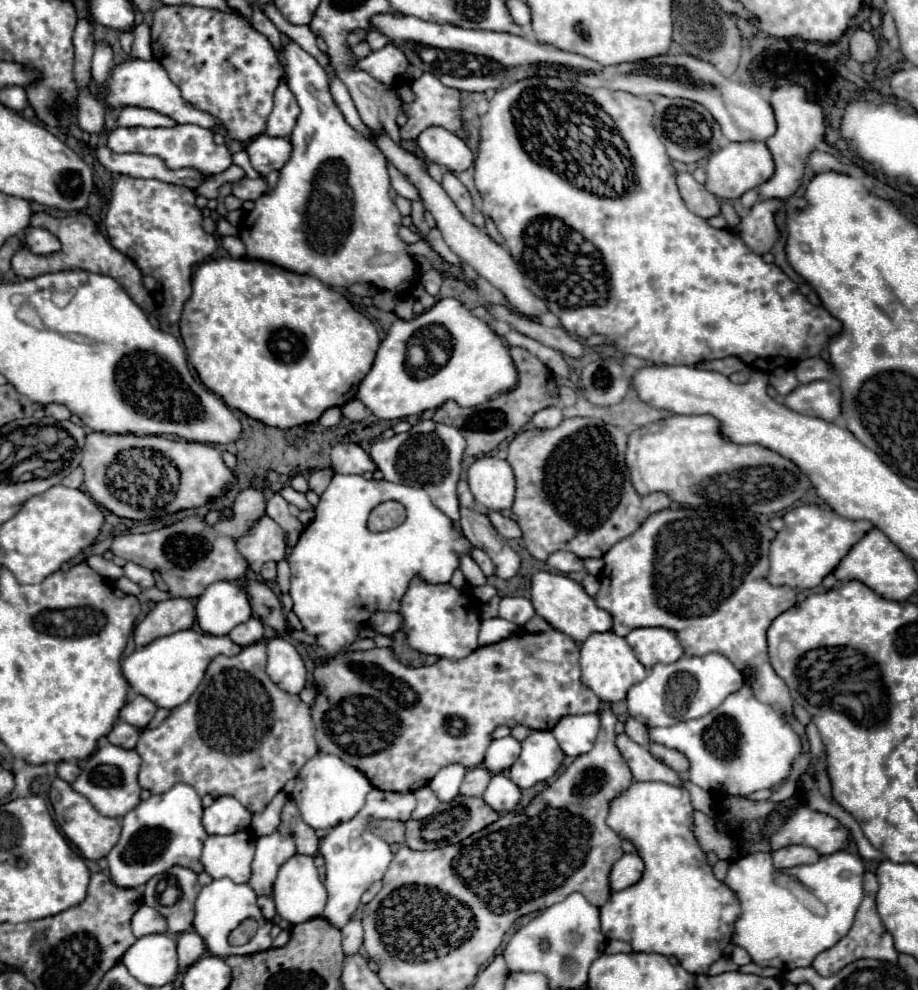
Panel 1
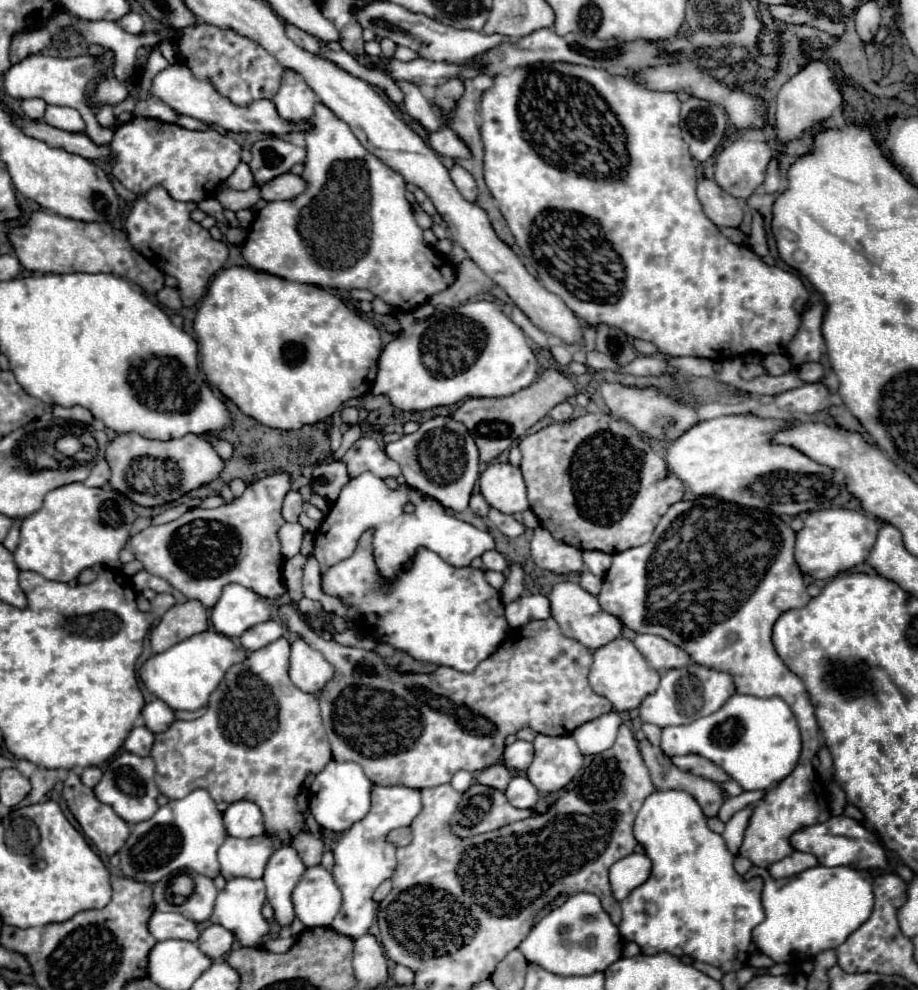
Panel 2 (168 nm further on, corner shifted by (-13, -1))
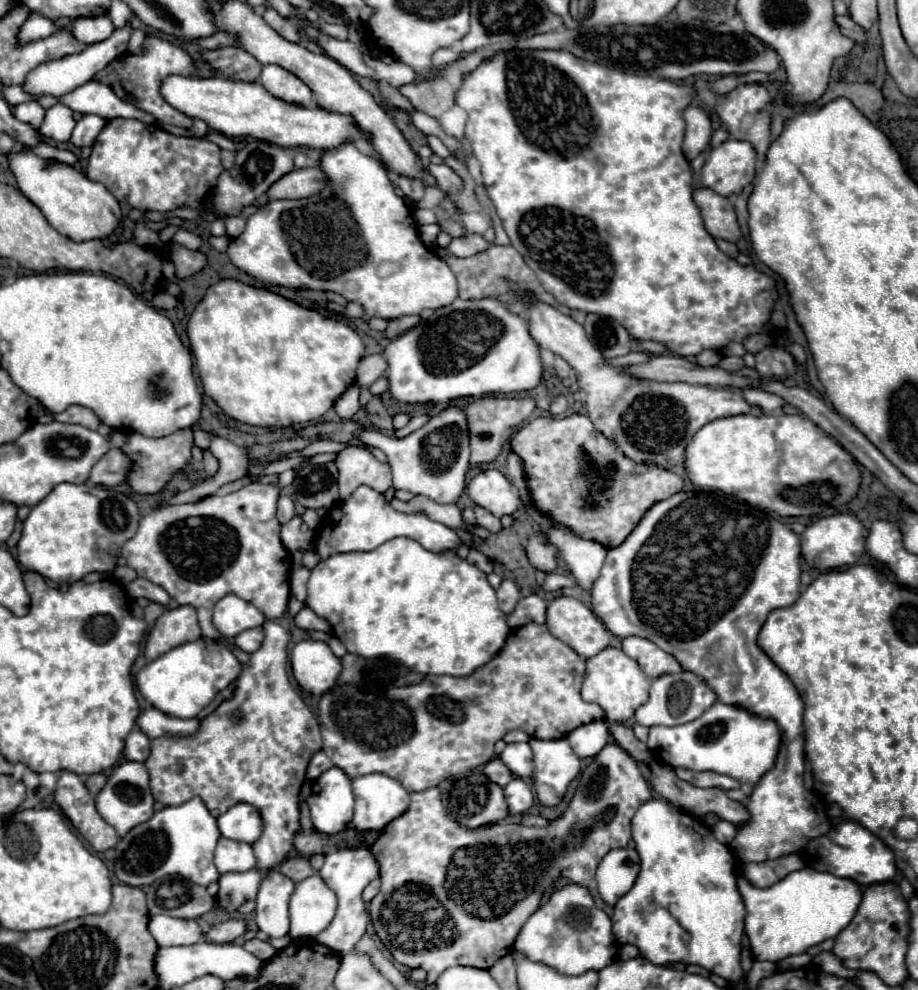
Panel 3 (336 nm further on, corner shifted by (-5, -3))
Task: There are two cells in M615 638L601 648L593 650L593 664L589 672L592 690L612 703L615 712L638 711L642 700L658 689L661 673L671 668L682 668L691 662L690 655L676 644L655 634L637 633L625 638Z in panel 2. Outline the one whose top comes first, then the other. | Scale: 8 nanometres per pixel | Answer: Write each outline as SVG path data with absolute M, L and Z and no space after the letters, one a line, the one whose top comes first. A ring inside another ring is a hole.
M637 633L632 639L638 651L658 673L671 668L682 668L691 662L690 655L685 650L662 636Z
M625 636L615 638L612 642L593 650L593 664L589 672L589 683L592 690L606 697L612 703L615 712L622 715L625 714L624 710L634 708L634 711L638 711L645 696L653 694L658 689L661 677L661 673L652 668L642 653L638 651L632 637L626 640Z

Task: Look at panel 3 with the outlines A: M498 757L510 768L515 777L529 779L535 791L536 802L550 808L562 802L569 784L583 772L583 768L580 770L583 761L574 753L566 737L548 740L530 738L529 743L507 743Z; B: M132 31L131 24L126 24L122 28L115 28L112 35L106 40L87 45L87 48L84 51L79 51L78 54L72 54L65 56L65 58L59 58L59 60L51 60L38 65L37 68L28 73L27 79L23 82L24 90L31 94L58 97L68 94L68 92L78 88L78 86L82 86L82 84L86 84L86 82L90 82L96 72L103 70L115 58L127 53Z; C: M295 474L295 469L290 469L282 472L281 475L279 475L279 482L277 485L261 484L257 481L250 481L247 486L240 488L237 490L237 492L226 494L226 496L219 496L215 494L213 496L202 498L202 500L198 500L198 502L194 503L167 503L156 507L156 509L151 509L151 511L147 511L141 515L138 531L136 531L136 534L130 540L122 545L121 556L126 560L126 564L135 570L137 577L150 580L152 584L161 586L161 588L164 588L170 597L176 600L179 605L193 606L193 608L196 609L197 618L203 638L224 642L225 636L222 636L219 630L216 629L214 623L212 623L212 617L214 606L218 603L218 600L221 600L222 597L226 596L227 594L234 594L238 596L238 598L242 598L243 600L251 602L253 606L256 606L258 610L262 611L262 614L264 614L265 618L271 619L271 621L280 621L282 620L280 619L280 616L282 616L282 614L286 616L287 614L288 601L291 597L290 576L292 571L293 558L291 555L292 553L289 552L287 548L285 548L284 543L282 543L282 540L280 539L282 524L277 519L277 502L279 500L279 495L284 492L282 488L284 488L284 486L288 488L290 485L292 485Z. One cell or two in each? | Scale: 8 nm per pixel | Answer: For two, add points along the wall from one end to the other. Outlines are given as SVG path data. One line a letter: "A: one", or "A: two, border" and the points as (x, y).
A: two, border (529, 742), (534, 765), (530, 780)
B: one
C: one

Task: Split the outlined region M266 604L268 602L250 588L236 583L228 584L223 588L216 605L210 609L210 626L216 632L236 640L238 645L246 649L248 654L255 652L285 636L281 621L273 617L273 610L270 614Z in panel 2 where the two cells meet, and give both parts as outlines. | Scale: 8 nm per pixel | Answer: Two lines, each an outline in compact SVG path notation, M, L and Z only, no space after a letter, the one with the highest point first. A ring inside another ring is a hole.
M231 583L223 588L220 599L210 609L210 626L220 634L238 641L245 630L273 617L268 602L241 584Z
M272 617L266 622L255 624L252 628L245 630L237 642L249 654L268 646L271 642L278 641L283 636L285 636L285 633L281 621L276 617Z

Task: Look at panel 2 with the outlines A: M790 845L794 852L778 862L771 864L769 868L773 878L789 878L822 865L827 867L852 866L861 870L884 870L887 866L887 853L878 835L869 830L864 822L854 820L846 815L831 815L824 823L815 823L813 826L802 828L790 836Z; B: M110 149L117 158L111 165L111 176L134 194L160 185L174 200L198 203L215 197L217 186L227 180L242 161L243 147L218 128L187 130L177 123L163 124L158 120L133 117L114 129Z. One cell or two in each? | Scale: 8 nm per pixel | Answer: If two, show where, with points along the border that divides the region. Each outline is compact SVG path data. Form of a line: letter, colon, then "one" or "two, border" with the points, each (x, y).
A: two, border (794, 851), (808, 851), (816, 858), (819, 864)
B: one

